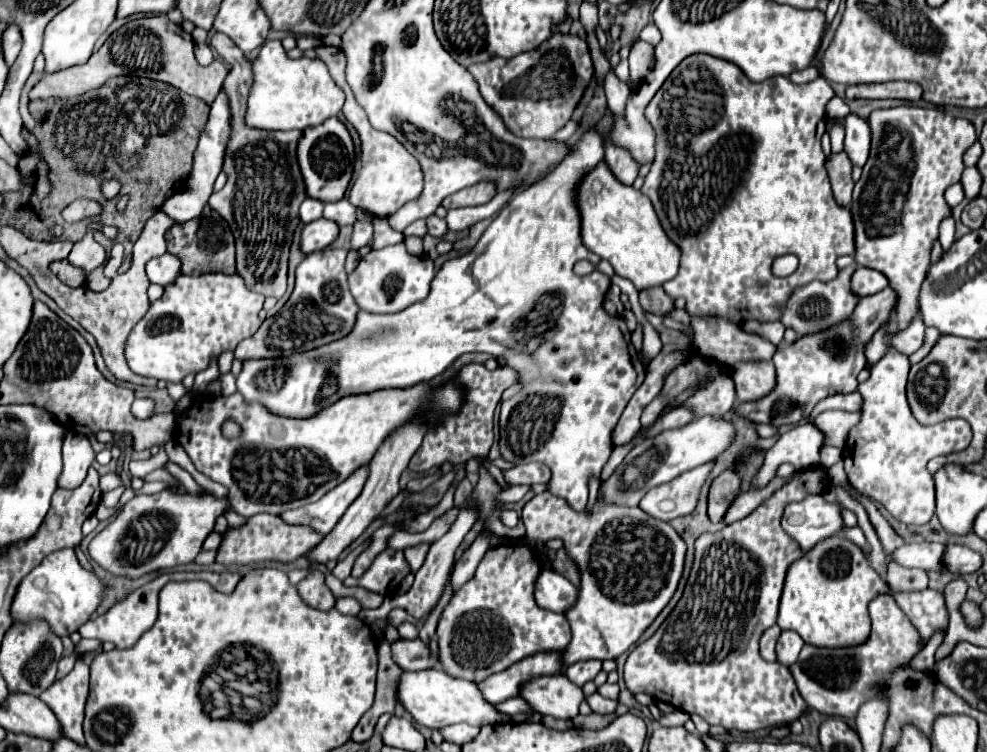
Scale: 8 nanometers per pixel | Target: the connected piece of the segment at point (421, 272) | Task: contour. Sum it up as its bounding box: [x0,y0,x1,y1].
[349,242,433,314]

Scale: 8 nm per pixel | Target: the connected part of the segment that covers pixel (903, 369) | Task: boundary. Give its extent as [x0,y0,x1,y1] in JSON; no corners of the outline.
[843,348,971,524]

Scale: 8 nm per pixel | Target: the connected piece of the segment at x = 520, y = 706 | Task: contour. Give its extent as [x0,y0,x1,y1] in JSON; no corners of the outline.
[495,696,531,716]

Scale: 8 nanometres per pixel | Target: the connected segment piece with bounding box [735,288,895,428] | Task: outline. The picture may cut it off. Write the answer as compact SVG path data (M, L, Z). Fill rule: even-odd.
M885 288L877 294L859 298L849 320L837 322L815 334L805 334L789 346L779 346L773 354L773 364L777 370L777 382L773 390L759 400L739 404L735 408L735 414L751 422L771 424L779 428L807 420L815 404L831 394L849 394L857 390L857 374L867 364L865 346L885 324L887 316L891 314L891 304L895 304L895 292L891 292L891 288Z

